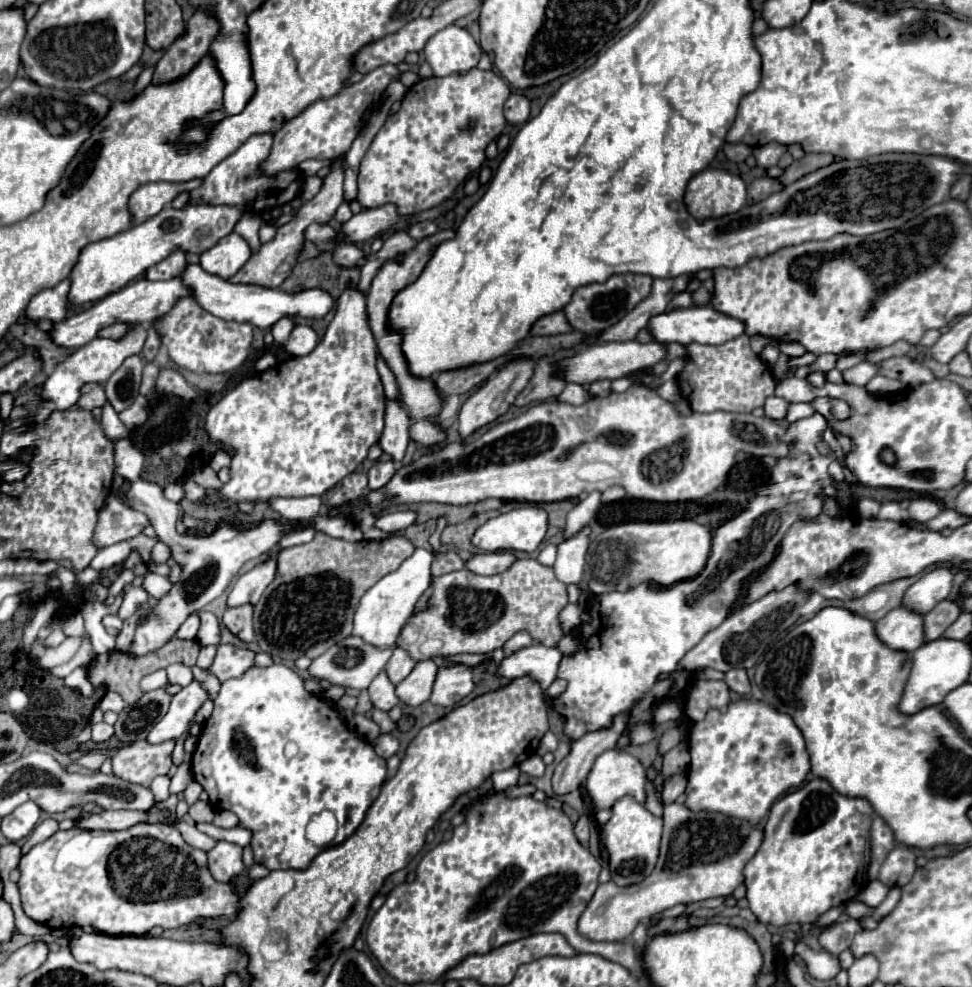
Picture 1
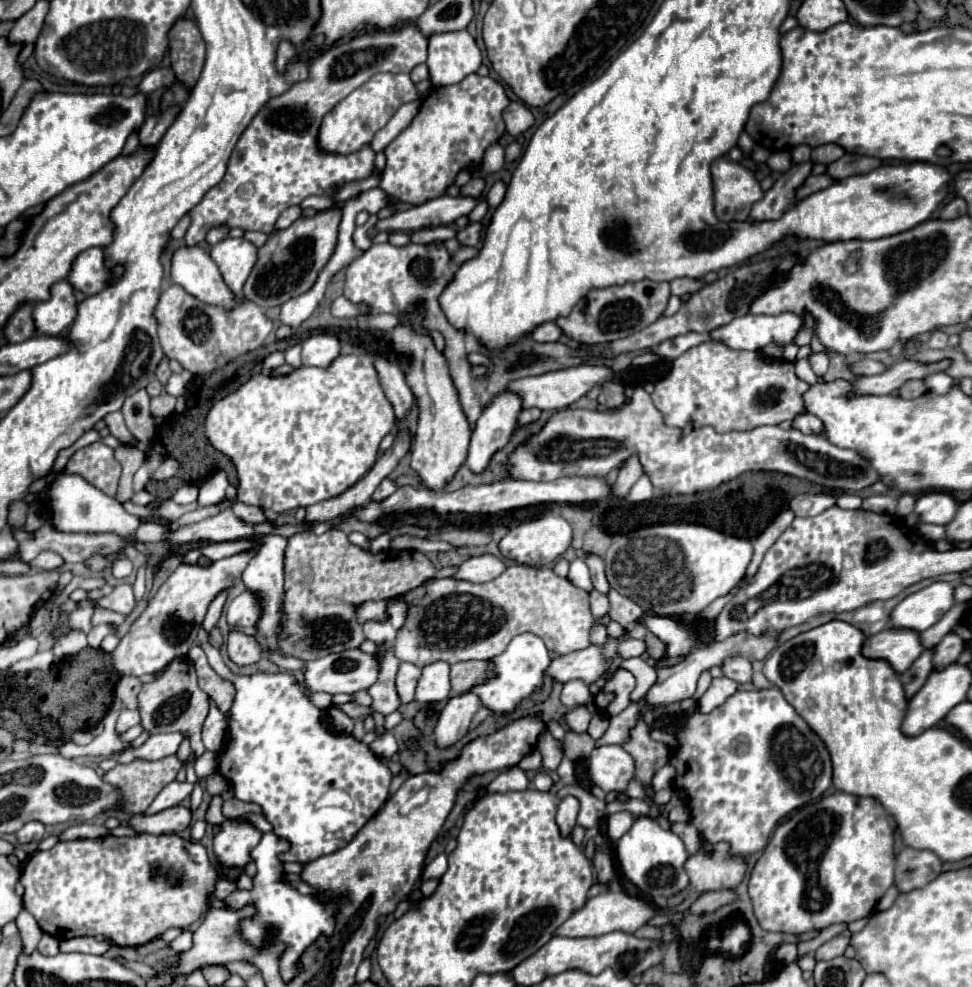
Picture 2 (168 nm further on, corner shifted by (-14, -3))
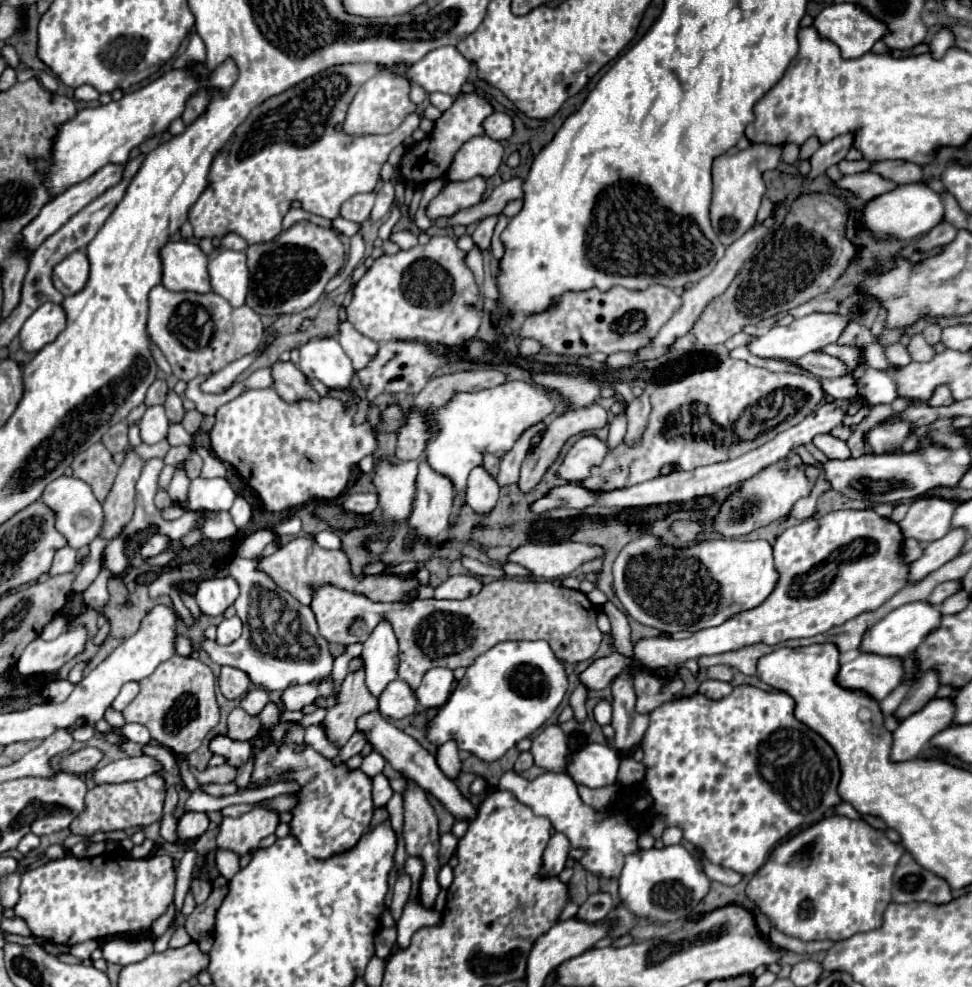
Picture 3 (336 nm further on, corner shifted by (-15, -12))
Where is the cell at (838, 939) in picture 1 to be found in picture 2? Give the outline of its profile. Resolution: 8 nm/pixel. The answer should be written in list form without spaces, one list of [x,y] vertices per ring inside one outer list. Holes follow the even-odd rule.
[[[835,936],[815,950],[815,960],[819,962],[819,960],[831,960],[831,958],[843,956],[847,946],[849,946],[849,936]]]

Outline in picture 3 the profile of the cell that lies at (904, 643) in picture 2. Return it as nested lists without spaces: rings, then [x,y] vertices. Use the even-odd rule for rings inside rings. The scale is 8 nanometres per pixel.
[[[862,653],[858,659],[844,663],[838,673],[838,683],[846,689],[862,689],[876,701],[882,701],[904,681],[902,659]]]

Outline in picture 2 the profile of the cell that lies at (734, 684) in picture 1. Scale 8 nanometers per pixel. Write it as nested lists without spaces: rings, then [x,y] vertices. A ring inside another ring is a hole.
[[[731,656],[731,658],[725,658],[723,664],[721,664],[721,670],[727,678],[735,680],[735,682],[751,682],[751,662],[743,656]]]

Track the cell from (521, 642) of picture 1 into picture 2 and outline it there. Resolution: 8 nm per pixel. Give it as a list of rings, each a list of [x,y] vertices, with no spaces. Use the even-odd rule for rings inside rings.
[[[527,632],[527,634],[515,636],[509,642],[509,646],[499,656],[493,656],[489,662],[493,666],[493,676],[489,676],[481,684],[471,686],[467,692],[477,694],[481,706],[491,710],[495,714],[495,718],[505,718],[519,708],[519,702],[523,698],[529,698],[533,692],[543,688],[543,680],[545,680],[545,672],[551,664],[551,656],[549,656],[549,650],[545,648],[543,640],[539,636]]]

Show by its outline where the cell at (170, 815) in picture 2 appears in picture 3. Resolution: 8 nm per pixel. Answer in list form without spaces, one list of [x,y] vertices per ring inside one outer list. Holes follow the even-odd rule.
[[[184,813],[180,819],[178,819],[178,839],[180,841],[194,841],[196,837],[200,837],[206,829],[208,829],[208,817],[206,813]]]

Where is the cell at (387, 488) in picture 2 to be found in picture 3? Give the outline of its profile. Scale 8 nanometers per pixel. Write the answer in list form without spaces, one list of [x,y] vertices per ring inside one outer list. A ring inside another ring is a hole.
[[[358,493],[358,495],[346,495],[342,507],[346,511],[366,515],[366,513],[376,511],[378,509],[378,503],[376,503],[376,495],[372,495],[372,493]]]

